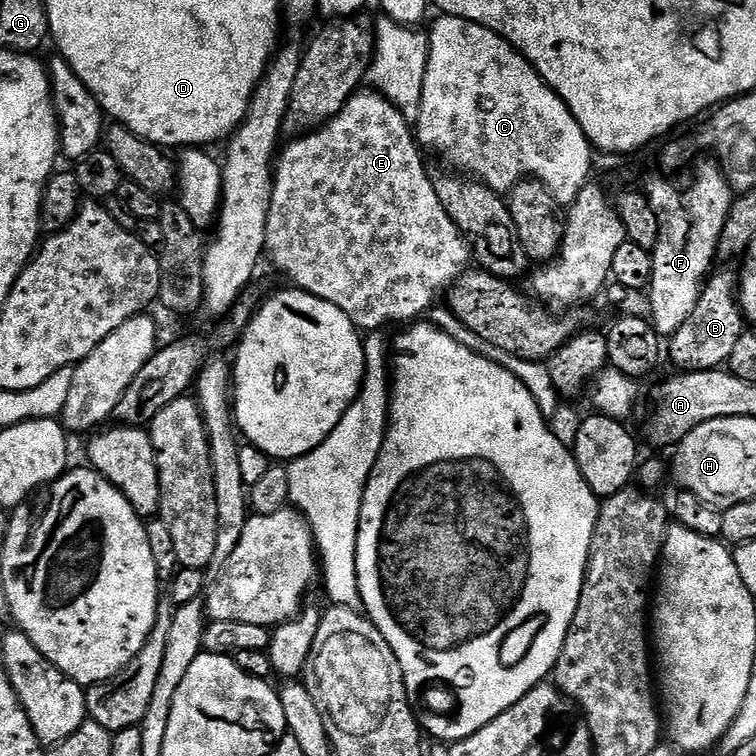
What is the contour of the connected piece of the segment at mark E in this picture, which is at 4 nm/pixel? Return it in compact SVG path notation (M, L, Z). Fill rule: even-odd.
M365 90L357 91L356 95L351 96L351 98L346 102L346 106L342 106L342 110L338 113L338 115L333 116L327 124L321 124L319 128L307 134L297 135L295 139L293 139L296 141L294 141L293 144L286 145L285 148L283 145L282 151L279 153L278 159L274 164L272 201L268 207L268 217L266 218L266 238L264 239L264 251L266 253L267 259L272 259L273 262L276 263L277 266L280 267L281 270L284 271L285 274L288 275L294 283L296 283L293 285L295 285L299 291L309 292L318 298L322 298L326 302L330 302L334 306L338 306L338 310L342 310L342 314L346 314L348 317L350 317L352 323L356 325L357 329L365 330L364 328L372 328L368 330L380 330L380 327L382 327L383 324L392 324L395 322L395 320L408 320L404 322L412 322L417 318L423 317L420 315L422 315L423 312L426 311L427 308L435 302L436 295L438 295L440 291L441 295L441 293L443 293L445 289L447 289L453 283L453 281L455 281L457 277L460 276L461 272L465 271L465 269L469 267L470 249L468 247L467 240L464 239L464 236L458 230L458 226L454 226L454 222L446 214L446 210L442 206L442 202L438 202L438 194L432 185L433 177L431 175L428 176L427 170L424 169L424 160L422 157L420 157L420 155L422 155L421 149L418 147L418 141L414 135L413 129L410 127L409 121L407 124L407 122L404 121L403 114L400 113L403 111L401 111L397 105L393 104L391 100L387 100L387 98L381 96L379 92L375 90L367 90L368 92L364 91Z

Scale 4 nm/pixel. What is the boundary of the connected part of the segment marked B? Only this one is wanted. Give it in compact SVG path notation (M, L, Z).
M713 271L707 277L697 305L682 326L670 336L666 356L677 364L677 369L690 372L710 372L727 365L734 354L734 345L746 331L744 313L738 299L738 276L733 272Z

